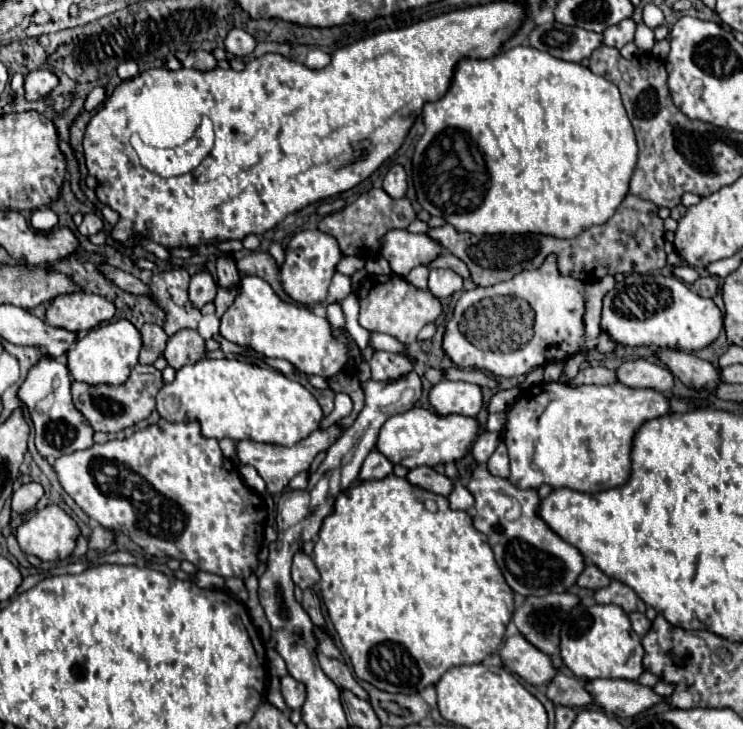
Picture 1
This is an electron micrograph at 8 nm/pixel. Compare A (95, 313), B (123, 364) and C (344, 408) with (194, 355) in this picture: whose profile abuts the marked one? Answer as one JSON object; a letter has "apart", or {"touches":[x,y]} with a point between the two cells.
{"A":"apart","B":"apart","C":"apart"}

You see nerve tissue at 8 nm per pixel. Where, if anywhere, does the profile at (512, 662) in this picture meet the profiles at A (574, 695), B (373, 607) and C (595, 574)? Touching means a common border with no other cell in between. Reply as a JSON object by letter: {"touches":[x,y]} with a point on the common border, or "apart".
{"A":{"touches":[552,677]},"B":{"touches":[500,645]},"C":"apart"}

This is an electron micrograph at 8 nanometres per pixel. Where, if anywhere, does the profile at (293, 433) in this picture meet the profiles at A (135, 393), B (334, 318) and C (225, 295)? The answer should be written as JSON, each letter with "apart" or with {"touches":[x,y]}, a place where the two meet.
{"A":{"touches":[157,394]},"B":"apart","C":"apart"}

